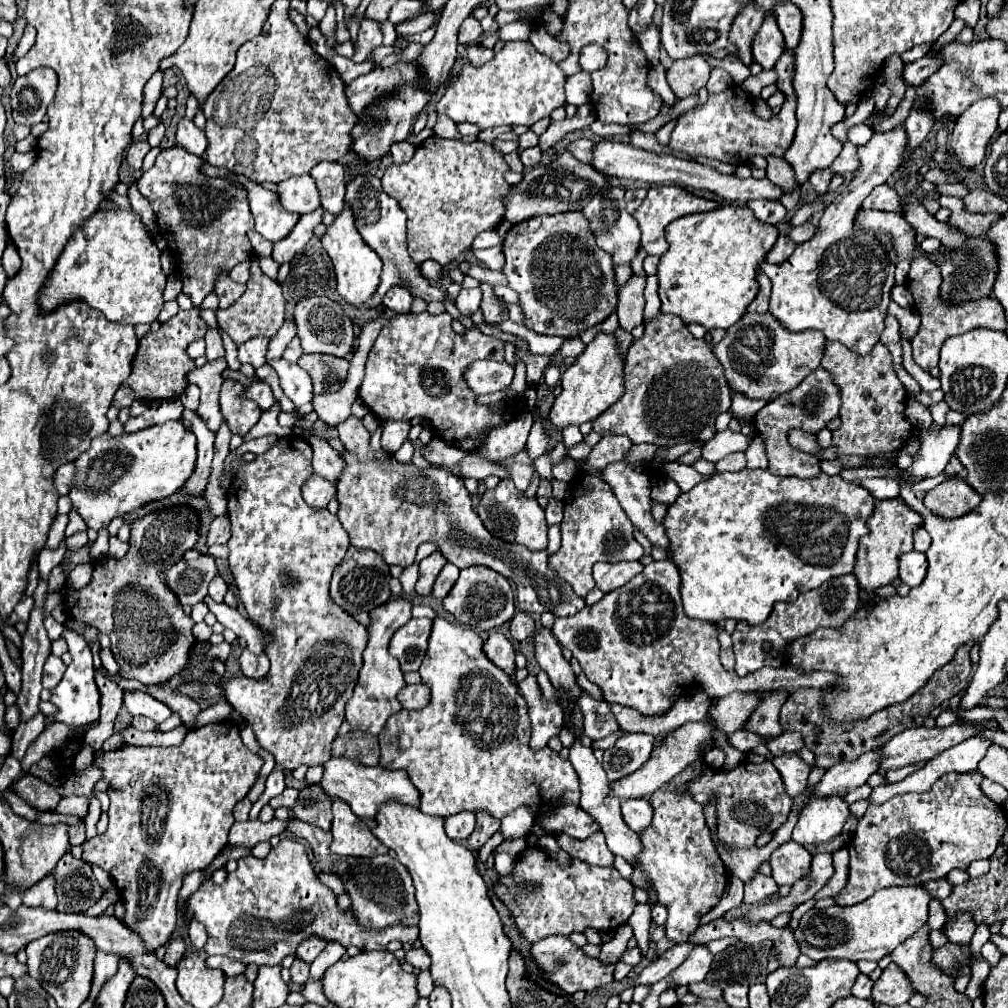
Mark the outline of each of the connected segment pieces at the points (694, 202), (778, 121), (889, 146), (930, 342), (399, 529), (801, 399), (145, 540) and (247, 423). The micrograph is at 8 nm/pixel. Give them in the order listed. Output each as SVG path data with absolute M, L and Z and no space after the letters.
M665 185L665 187L651 187L647 197L643 199L643 203L635 209L633 217L637 219L639 227L641 227L641 247L649 253L649 255L663 255L667 249L669 249L669 243L665 239L665 227L683 217L683 215L691 215L691 213L703 213L703 211L713 211L717 209L721 203L719 201L707 201L703 197L697 197L697 195L691 195L687 193L683 187L677 187L677 185Z
M789 49L785 55L779 57L775 65L778 75L777 86L780 91L786 94L786 100L783 103L783 109L769 121L763 121L755 115L751 99L741 91L741 87L733 85L723 93L709 95L707 103L701 107L695 107L683 115L677 117L677 125L671 133L669 149L677 155L685 157L709 157L717 159L723 163L739 165L747 163L751 157L761 155L761 157L783 157L785 151L791 145L791 139L795 137L795 109L797 109L797 95L793 89L793 75L795 75L795 51Z
M903 123L891 131L875 133L867 145L858 146L859 167L825 209L817 233L809 241L799 243L785 263L761 265L761 271L773 283L769 313L785 329L819 329L827 341L839 341L857 355L867 355L881 339L891 289L895 285L895 267L885 247L877 243L871 233L855 229L853 217L873 187L883 185L901 167L907 147L909 137Z
M917 257L911 261L911 269L907 275L907 287L913 295L913 305L921 315L919 333L913 337L913 361L925 371L937 367L939 351L947 337L961 335L973 327L987 327L993 331L1005 331L1005 327L1007 327L1001 303L993 297L983 297L977 301L963 301L961 305L943 301L941 289L939 289L941 287L941 269L937 265L933 265L931 261L925 261L923 257Z
M349 417L349 421L337 425L337 431L347 449L343 455L347 467L341 481L337 481L337 517L349 533L351 545L381 553L389 565L409 567L415 561L417 547L425 541L435 541L447 561L459 569L465 569L465 565L487 565L515 583L517 605L525 613L541 615L553 611L557 617L567 617L585 607L585 599L577 597L547 567L547 551L529 553L523 545L507 543L487 533L471 507L471 495L465 489L463 477L445 467L431 465L419 469L413 463L399 463L391 453L371 449L371 435L357 417Z
M817 367L809 377L805 377L805 381L801 381L801 385L797 389L793 389L789 393L783 393L781 397L769 401L753 417L755 433L765 443L765 451L767 451L767 459L769 459L769 467L767 469L773 475L817 477L821 473L819 459L815 455L809 455L805 451L799 451L799 449L791 447L789 441L787 441L789 439L789 431L801 429L801 431L817 435L831 419L839 417L839 409L841 409L841 389L833 381L831 373L827 369L823 369L823 367Z
M187 505L151 511L149 515L133 521L129 551L123 559L117 557L91 557L91 541L77 551L67 551L63 569L65 577L79 563L93 565L93 579L83 589L67 587L65 599L75 599L71 617L85 625L97 627L109 635L111 651L121 663L121 677L137 679L145 685L157 685L179 673L187 661L195 637L191 633L193 619L183 613L177 595L167 587L163 571L183 559L185 551L193 549L199 541L199 513Z
M225 379L221 388L221 412L229 421L233 433L247 435L249 429L259 421L261 409L253 405L253 401L245 401L239 397L243 386L235 379Z

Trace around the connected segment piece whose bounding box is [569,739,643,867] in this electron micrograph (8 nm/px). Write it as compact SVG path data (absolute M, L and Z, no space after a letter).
M579 739L571 745L571 755L569 755L569 761L573 763L577 775L579 775L579 781L581 781L581 807L591 813L597 823L601 825L601 831L605 833L605 839L607 839L607 847L615 853L615 855L621 855L629 865L637 867L637 857L639 853L643 851L643 845L641 845L641 837L639 833L633 833L623 817L621 817L621 801L617 799L609 799L607 793L609 793L609 781L607 781L607 775L603 771L603 767L597 763L595 755L593 755L593 749L591 747L583 747L579 743Z

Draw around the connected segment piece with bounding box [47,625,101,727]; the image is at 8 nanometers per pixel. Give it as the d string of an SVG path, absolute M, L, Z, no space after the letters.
M63 625L63 635L61 635L67 645L69 645L69 653L73 657L73 663L67 667L61 683L51 691L51 703L55 703L59 707L59 713L55 717L47 717L47 723L49 721L63 721L67 725L73 725L73 727L83 727L95 719L99 719L99 713L101 713L101 693L95 685L95 667L93 667L93 653L91 653L91 647L87 645L87 641L75 633L71 627Z

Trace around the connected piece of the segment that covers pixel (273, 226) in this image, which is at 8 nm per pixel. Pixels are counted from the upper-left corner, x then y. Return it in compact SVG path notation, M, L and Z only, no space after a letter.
M205 165L205 173L215 175L215 177L229 177L239 181L241 185L245 185L249 189L249 205L253 209L253 217L255 217L255 231L261 233L265 239L269 241L279 241L285 235L289 235L289 231L295 227L295 223L299 221L297 213L289 213L281 201L279 195L273 191L263 189L261 185L251 183L249 179L237 175L237 173L229 173L223 169L217 169L213 165Z

